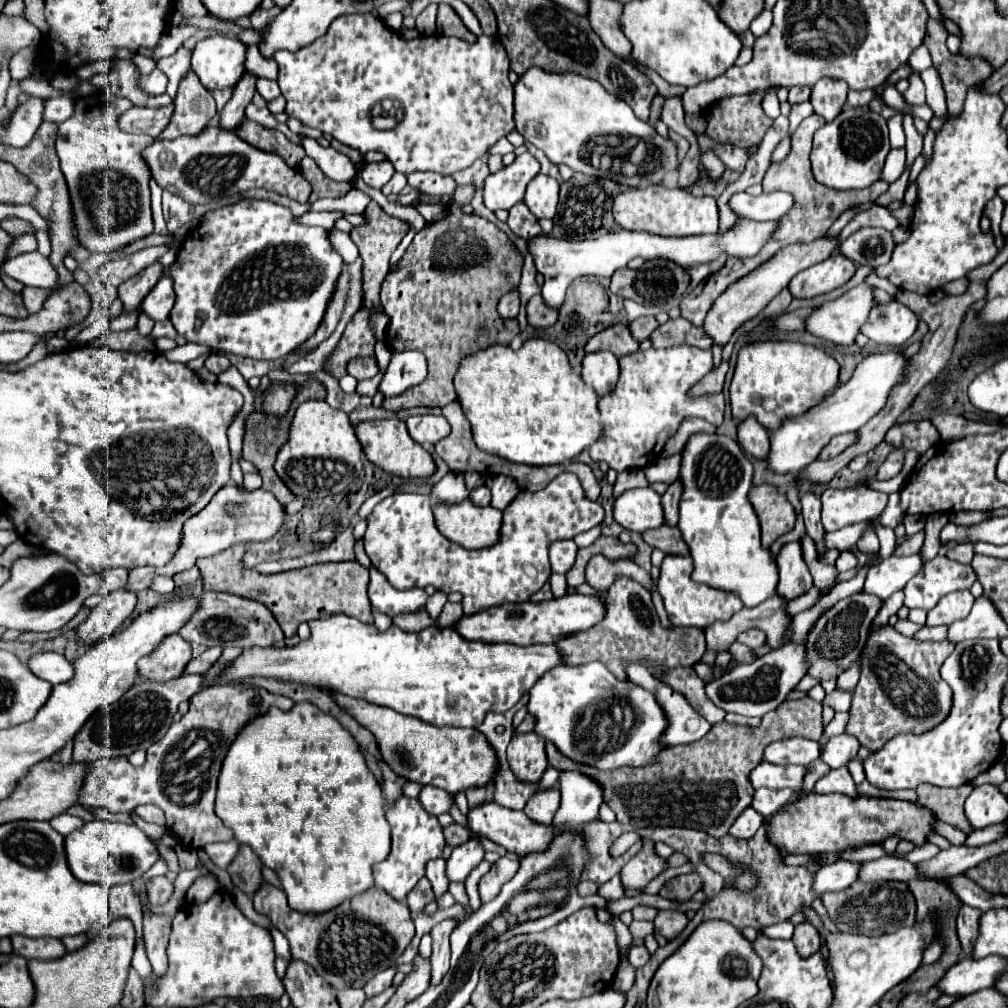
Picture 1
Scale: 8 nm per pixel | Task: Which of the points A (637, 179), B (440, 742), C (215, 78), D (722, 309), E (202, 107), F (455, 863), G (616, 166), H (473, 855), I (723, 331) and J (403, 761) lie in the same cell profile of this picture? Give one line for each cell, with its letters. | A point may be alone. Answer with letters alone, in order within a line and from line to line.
A G
B J
C
D I
E
F H

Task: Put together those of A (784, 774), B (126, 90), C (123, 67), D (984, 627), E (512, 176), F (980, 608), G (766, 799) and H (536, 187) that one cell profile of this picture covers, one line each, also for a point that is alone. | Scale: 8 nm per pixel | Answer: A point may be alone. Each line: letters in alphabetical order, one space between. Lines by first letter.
A
B C
D F
E
G
H

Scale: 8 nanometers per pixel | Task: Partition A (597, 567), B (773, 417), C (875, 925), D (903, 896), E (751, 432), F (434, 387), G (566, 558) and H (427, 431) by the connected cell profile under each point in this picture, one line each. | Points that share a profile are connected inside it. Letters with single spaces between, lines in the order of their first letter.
A
B
C D
E
F
G
H

